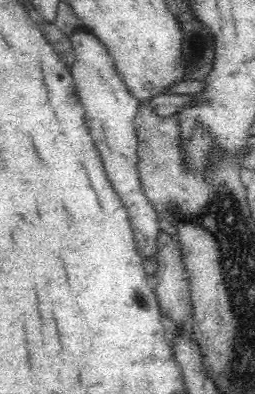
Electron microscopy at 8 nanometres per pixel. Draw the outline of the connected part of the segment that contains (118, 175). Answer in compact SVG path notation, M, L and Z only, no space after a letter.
M77 28L70 36L75 51L75 62L69 67L75 79L76 93L85 111L85 123L91 139L99 151L105 174L125 205L134 240L140 256L145 259L158 256L158 237L162 223L151 201L141 189L138 171L138 140L135 116L142 102L136 99L116 71L113 59L105 45L92 32Z

